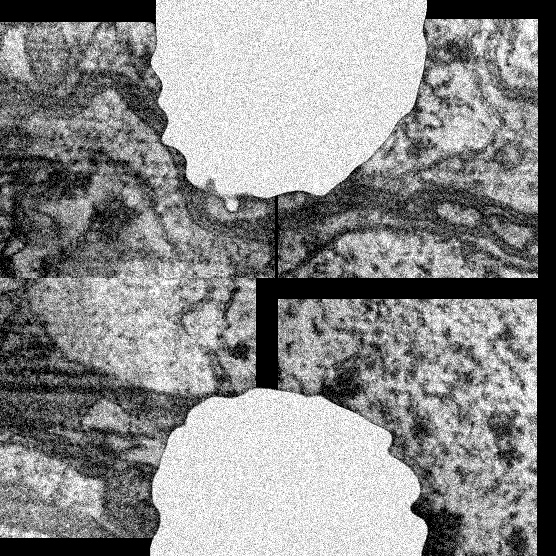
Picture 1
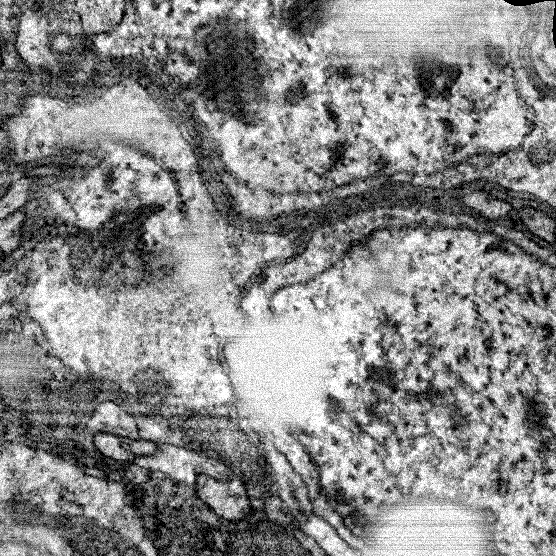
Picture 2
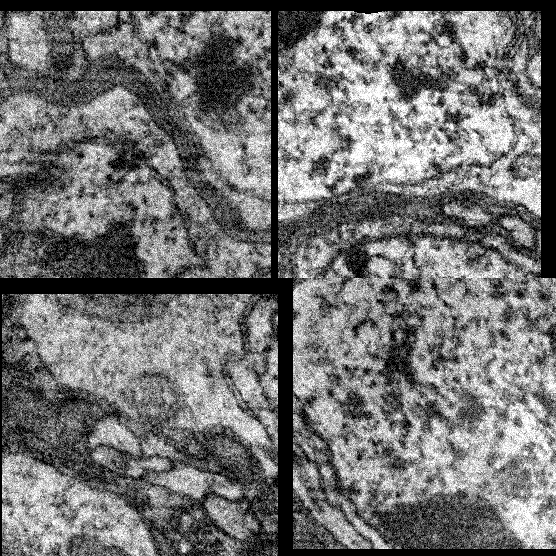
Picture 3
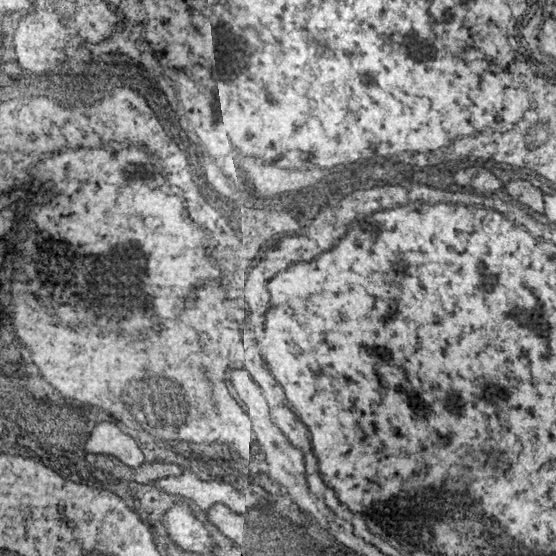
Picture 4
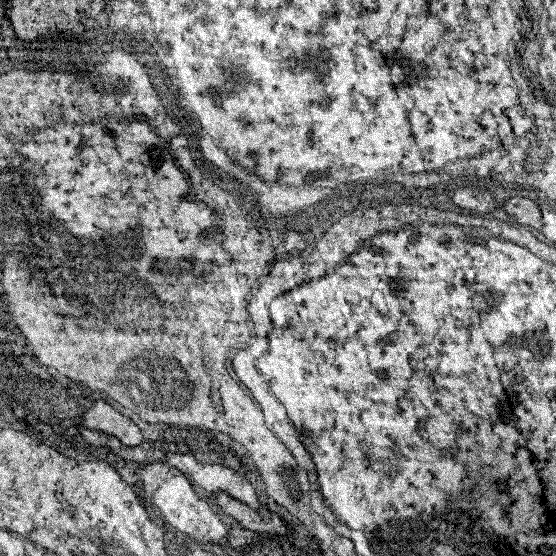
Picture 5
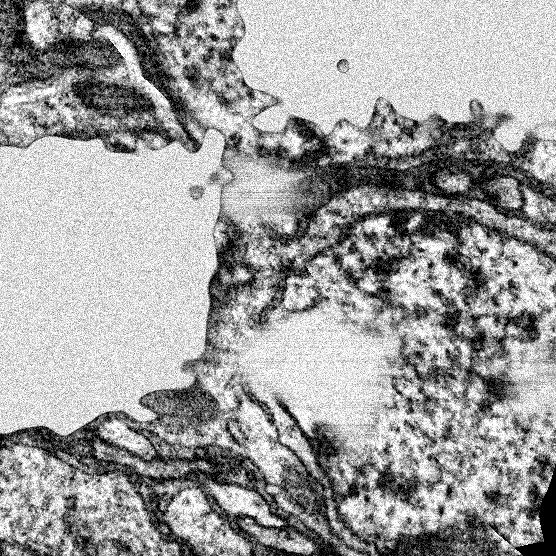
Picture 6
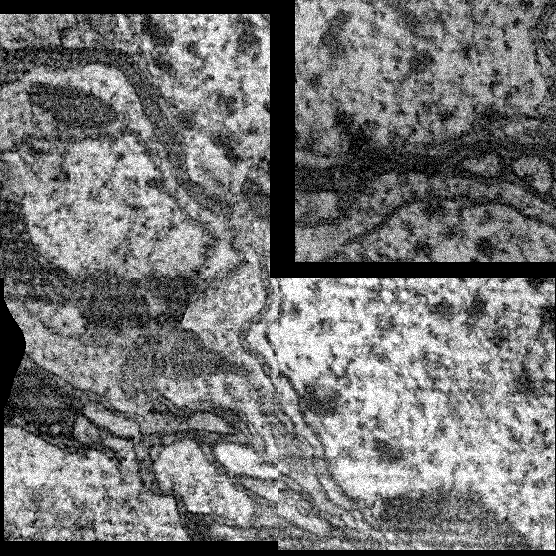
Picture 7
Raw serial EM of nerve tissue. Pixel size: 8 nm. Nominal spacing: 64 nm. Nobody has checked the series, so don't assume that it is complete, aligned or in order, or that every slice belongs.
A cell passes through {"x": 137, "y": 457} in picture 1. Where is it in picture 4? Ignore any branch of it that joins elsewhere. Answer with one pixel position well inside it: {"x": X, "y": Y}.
{"x": 206, "y": 494}

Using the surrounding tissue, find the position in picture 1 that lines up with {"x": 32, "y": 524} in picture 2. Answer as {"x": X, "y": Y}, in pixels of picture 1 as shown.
{"x": 26, "y": 520}

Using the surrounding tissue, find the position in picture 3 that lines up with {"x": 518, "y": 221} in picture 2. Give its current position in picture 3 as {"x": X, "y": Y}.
{"x": 503, "y": 232}

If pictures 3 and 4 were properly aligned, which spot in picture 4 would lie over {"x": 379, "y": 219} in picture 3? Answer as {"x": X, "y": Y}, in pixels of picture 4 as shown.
{"x": 392, "y": 187}

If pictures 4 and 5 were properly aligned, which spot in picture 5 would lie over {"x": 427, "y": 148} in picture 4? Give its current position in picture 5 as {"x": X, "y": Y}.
{"x": 429, "y": 169}

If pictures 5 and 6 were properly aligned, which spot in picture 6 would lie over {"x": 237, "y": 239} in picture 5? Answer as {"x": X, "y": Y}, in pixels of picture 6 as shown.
{"x": 251, "y": 256}

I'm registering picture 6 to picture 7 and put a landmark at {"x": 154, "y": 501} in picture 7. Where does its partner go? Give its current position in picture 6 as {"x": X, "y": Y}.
{"x": 159, "y": 548}

